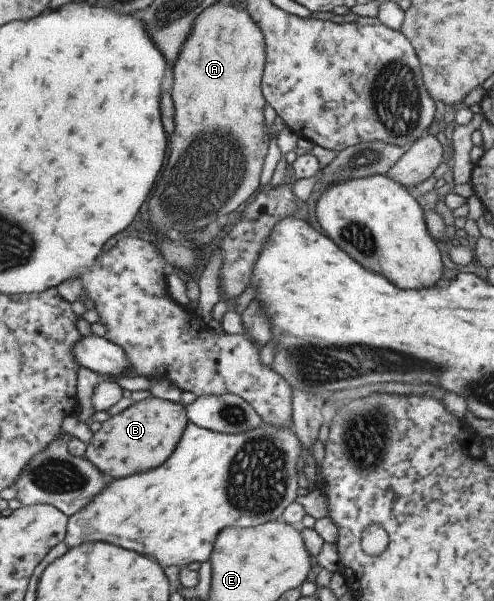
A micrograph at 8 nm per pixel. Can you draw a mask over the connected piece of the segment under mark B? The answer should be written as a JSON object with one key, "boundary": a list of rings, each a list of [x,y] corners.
{"boundary":[[[154,396],[146,397],[101,423],[86,444],[84,458],[111,480],[155,469],[170,457],[186,423],[185,407],[181,404]]]}

